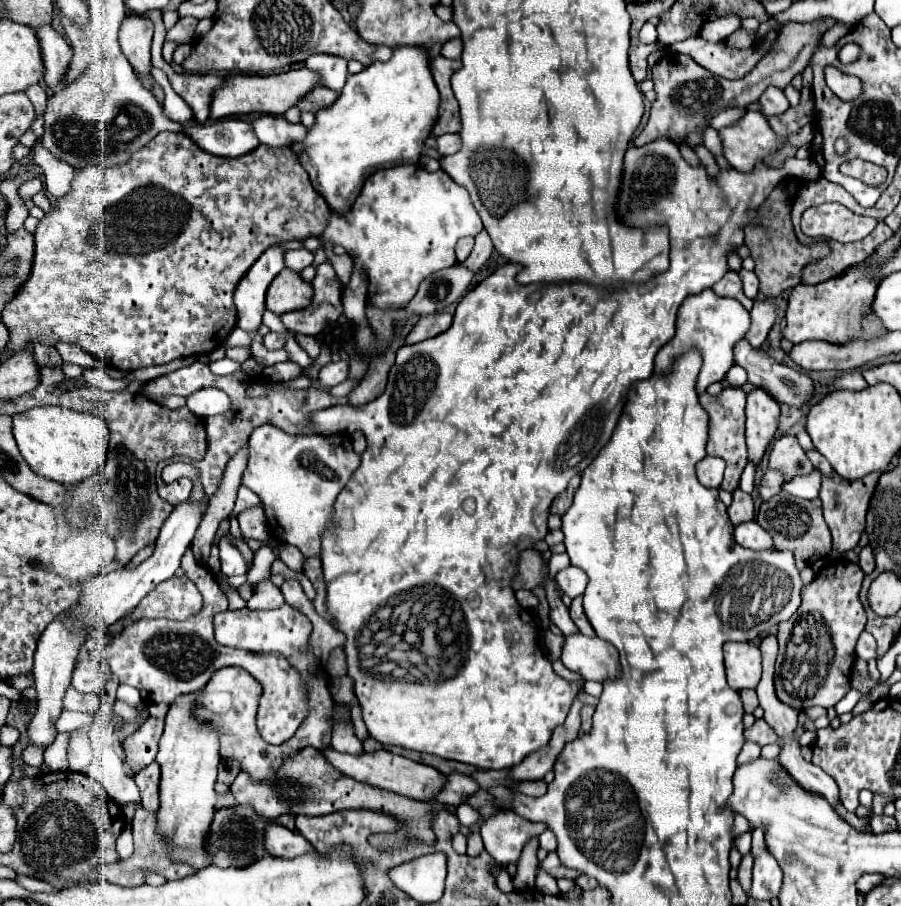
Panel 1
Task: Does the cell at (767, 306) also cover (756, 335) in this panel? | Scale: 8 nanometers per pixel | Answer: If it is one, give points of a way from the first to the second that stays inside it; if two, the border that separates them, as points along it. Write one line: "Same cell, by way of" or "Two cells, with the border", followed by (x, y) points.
Same cell, by way of (763, 324)

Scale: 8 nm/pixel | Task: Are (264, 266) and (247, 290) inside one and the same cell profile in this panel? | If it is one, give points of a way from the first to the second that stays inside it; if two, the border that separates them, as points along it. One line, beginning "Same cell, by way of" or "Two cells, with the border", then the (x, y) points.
Same cell, by way of (258, 280)

